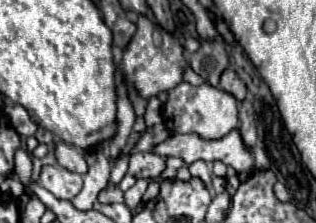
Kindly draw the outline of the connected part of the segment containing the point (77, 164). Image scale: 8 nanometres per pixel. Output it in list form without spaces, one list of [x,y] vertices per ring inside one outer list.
[[[61,140],[55,142],[55,158],[57,158],[57,164],[71,170],[71,172],[77,172],[77,174],[85,174],[87,172],[87,162],[85,158],[81,156],[81,152]]]

